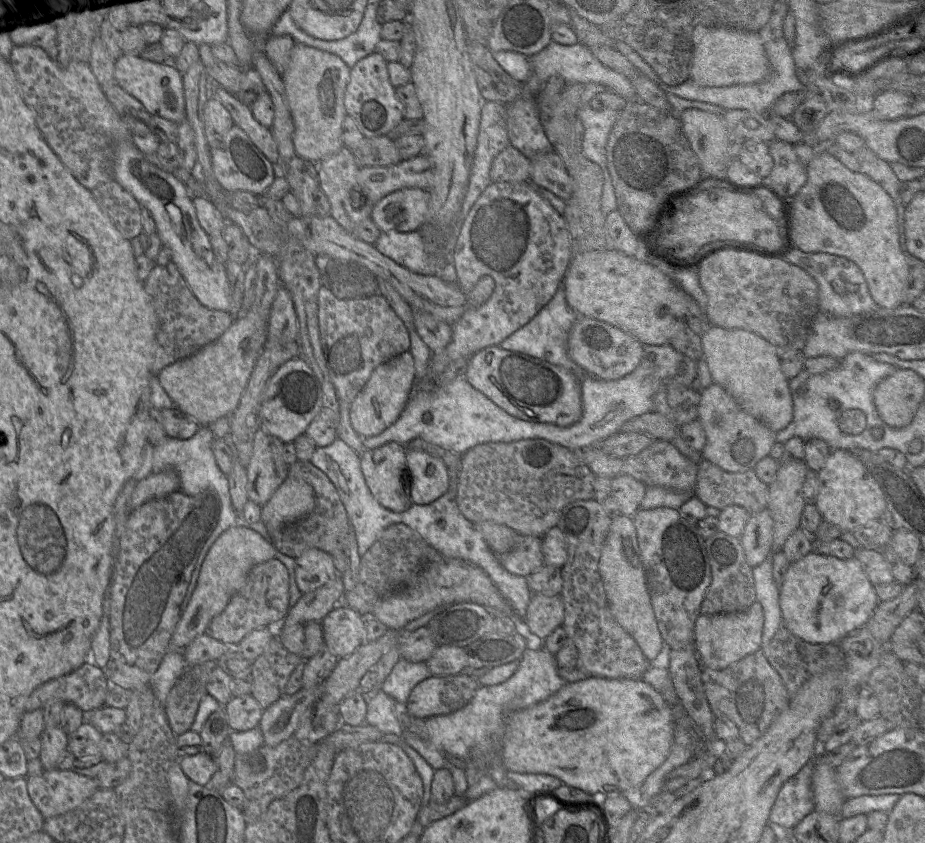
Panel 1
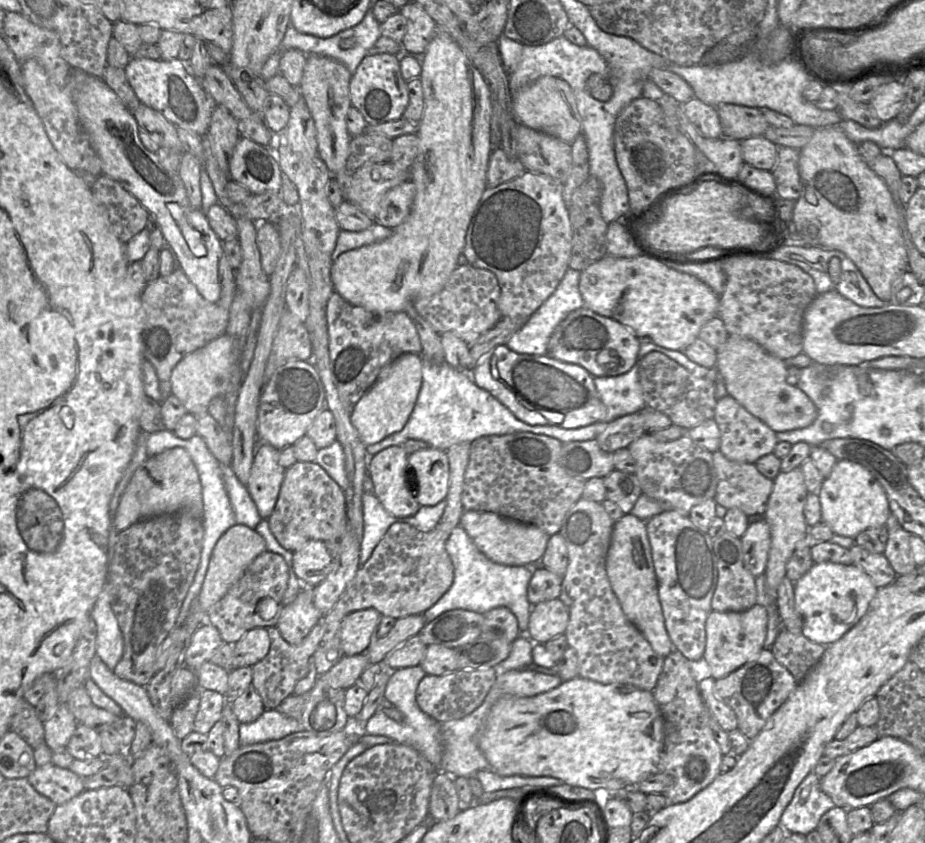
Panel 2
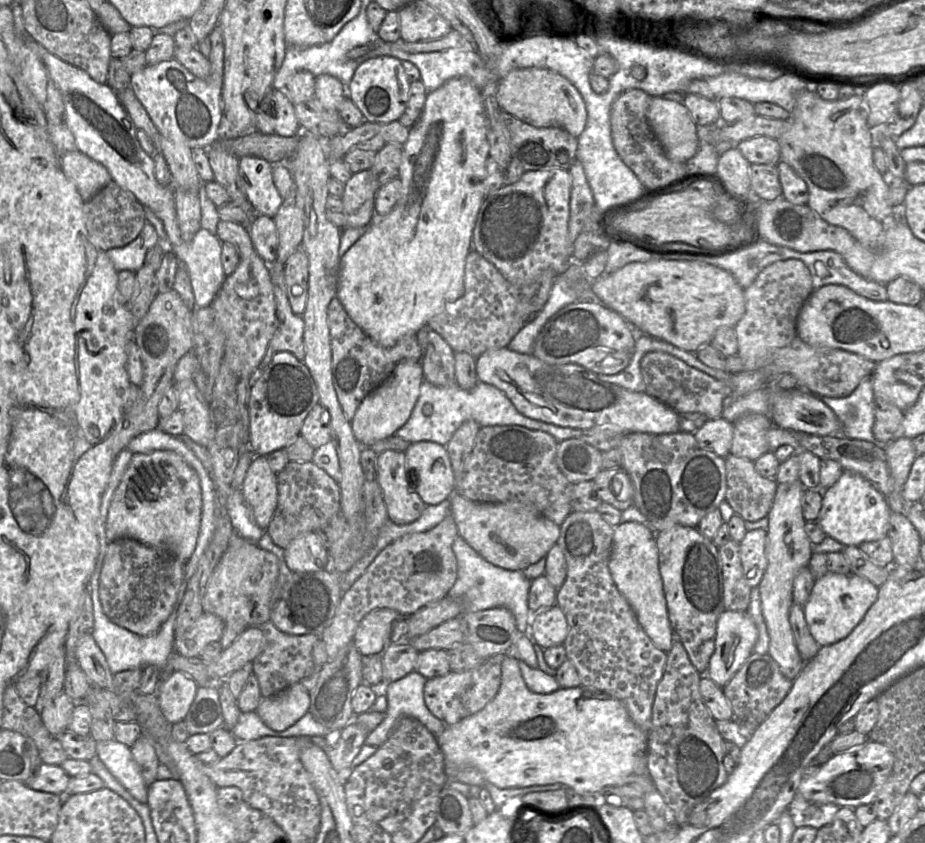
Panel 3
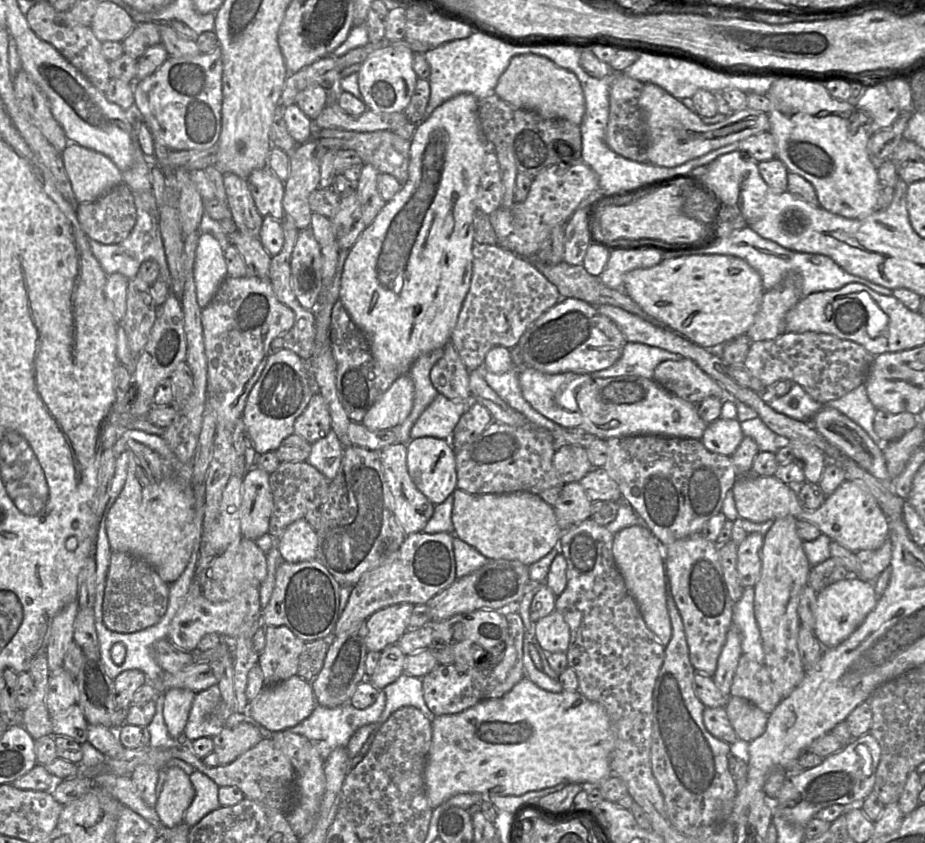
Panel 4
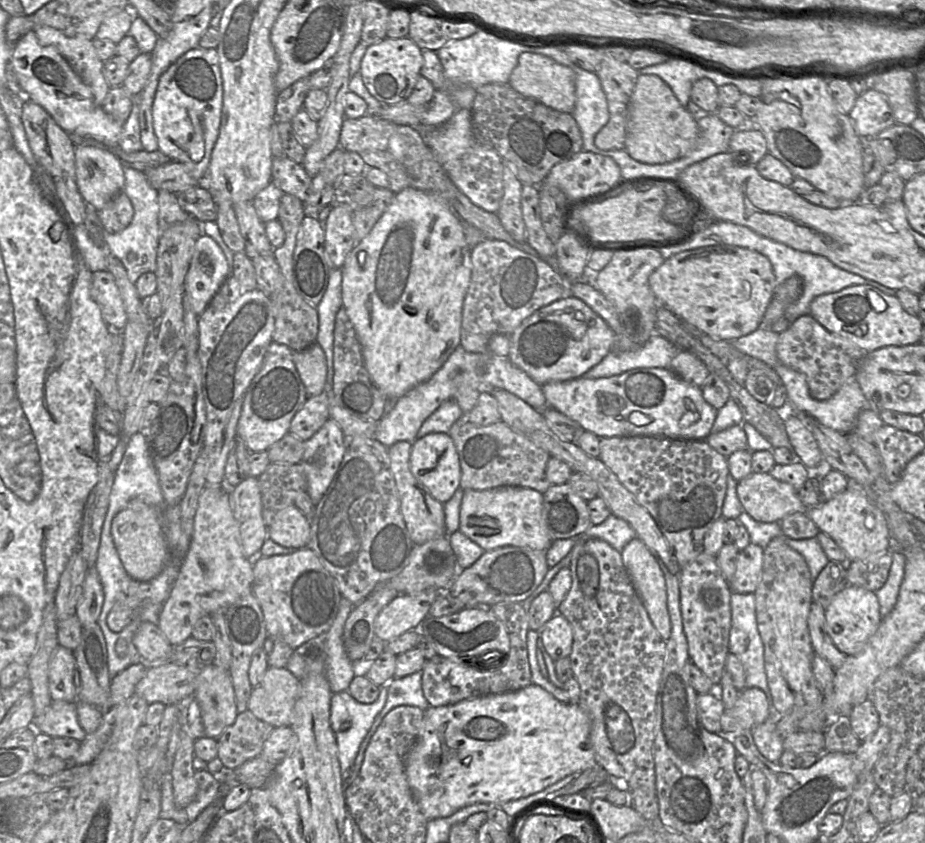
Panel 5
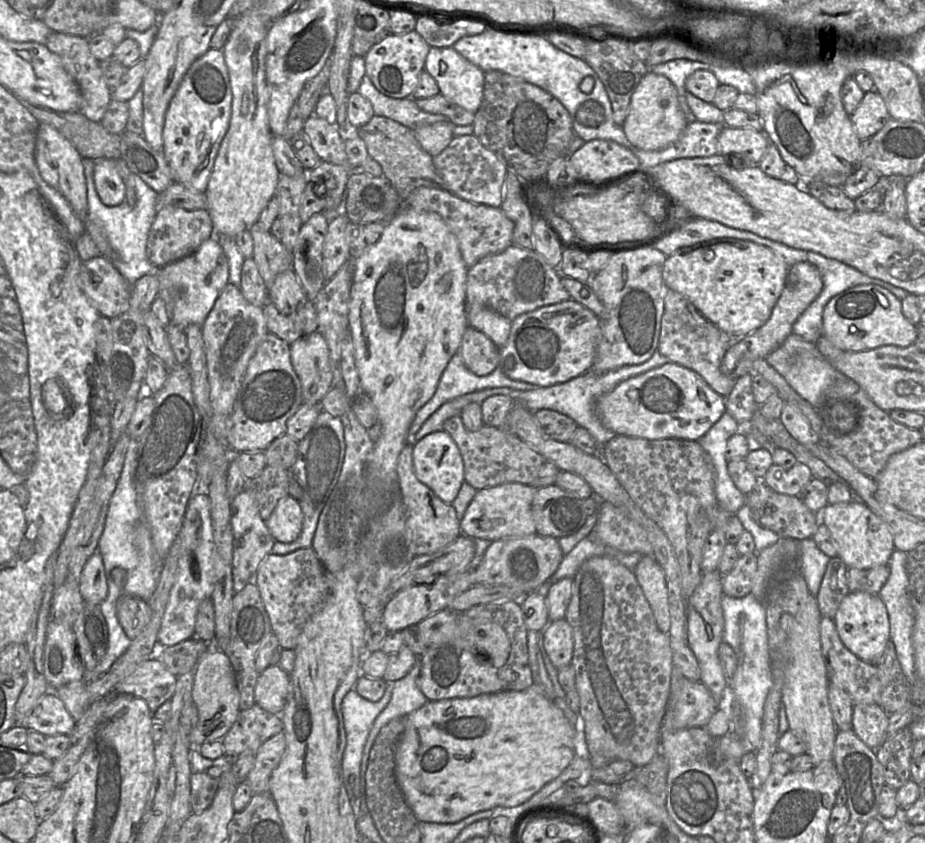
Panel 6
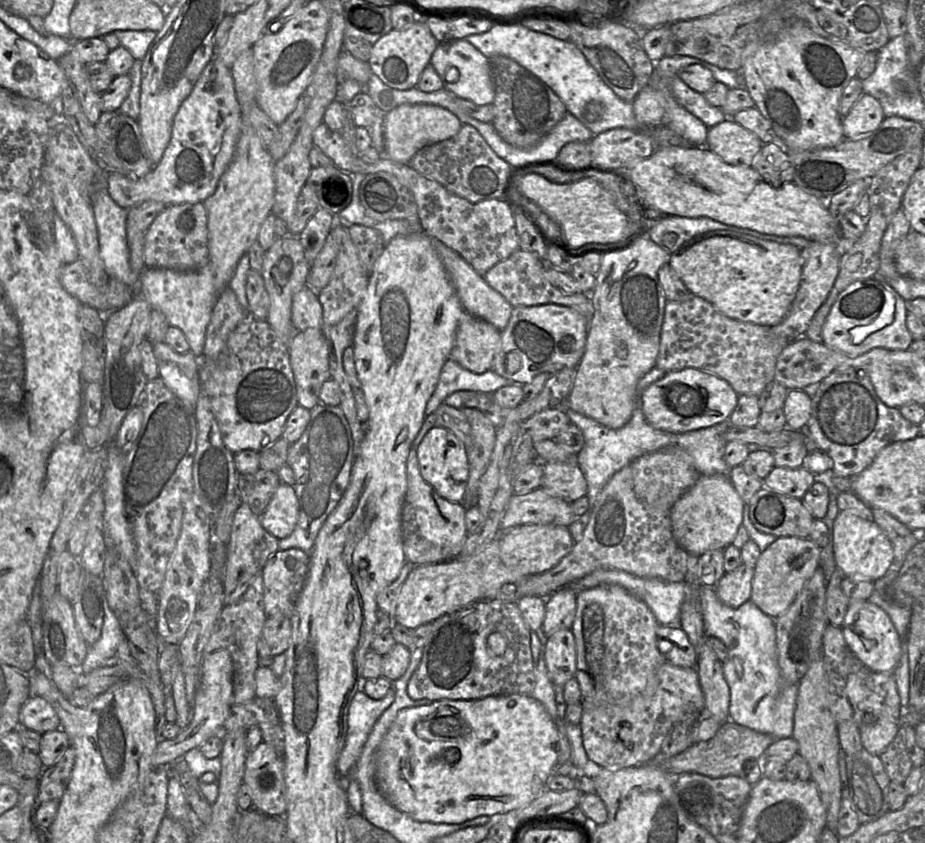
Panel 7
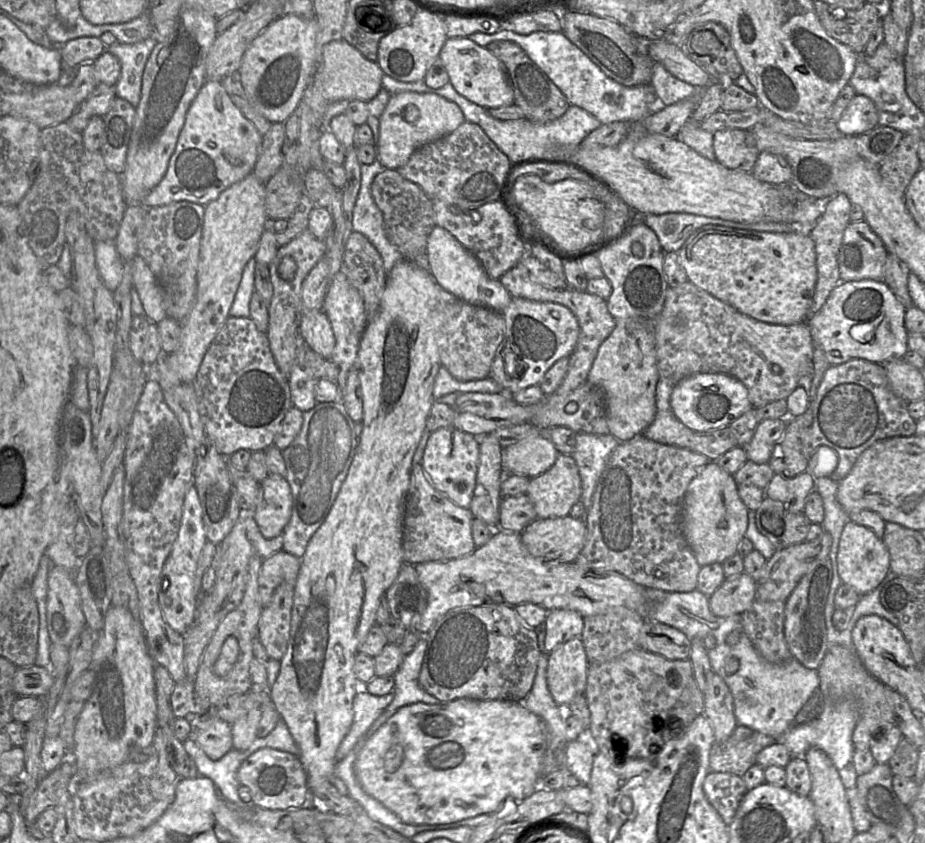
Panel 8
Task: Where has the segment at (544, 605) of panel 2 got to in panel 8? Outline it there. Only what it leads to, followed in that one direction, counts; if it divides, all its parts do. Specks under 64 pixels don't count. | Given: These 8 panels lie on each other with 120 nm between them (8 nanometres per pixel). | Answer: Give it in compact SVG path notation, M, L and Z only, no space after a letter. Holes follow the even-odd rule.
M581 638L557 646L549 655L547 684L554 701L567 707L579 694L585 693L589 661Z

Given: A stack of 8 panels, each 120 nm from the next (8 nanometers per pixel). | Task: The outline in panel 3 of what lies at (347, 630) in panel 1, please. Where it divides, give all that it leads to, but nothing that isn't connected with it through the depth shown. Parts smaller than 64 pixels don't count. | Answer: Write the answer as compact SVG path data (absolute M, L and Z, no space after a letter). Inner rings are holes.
M390 608L371 611L359 623L352 644L362 656L381 655L389 644L392 625L399 616Z

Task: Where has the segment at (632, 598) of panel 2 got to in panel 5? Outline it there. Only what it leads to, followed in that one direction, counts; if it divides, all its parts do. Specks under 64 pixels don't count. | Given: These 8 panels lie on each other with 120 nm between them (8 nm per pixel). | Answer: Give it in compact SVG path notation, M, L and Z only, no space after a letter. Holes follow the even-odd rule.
M637 537L624 547L621 557L654 628L667 641L671 635L671 621L667 609L666 582L659 563Z

